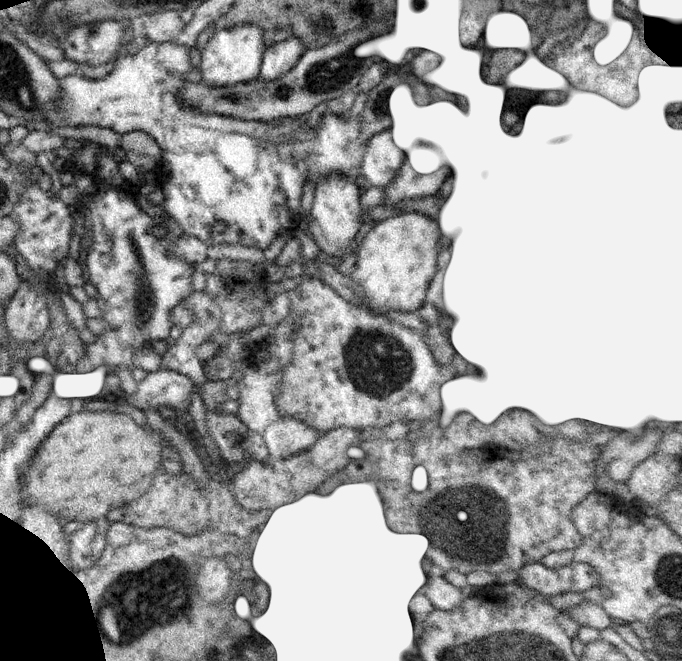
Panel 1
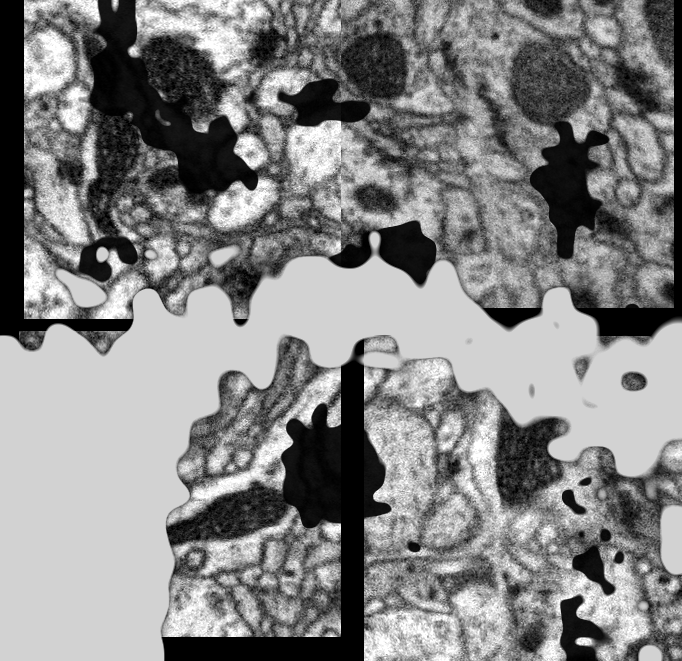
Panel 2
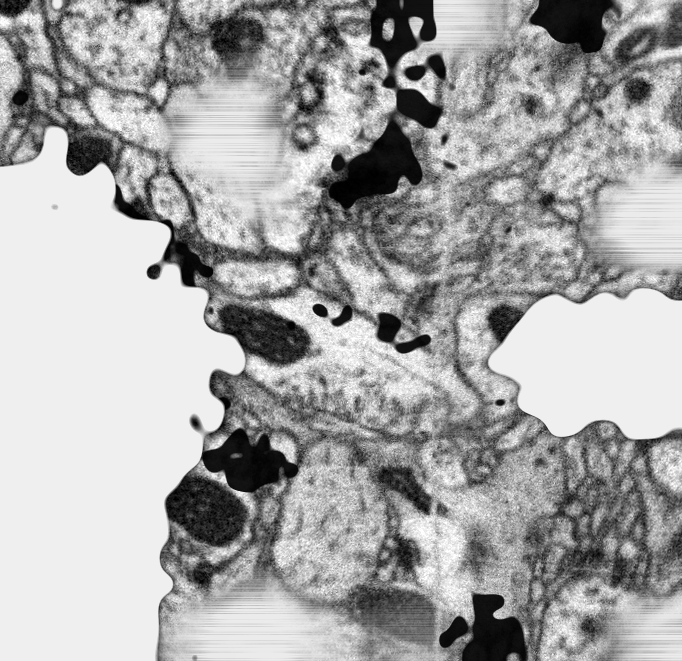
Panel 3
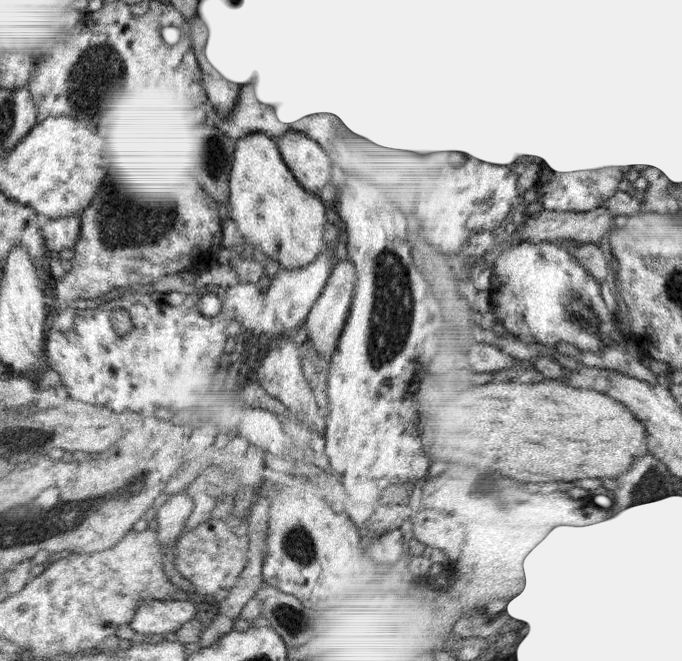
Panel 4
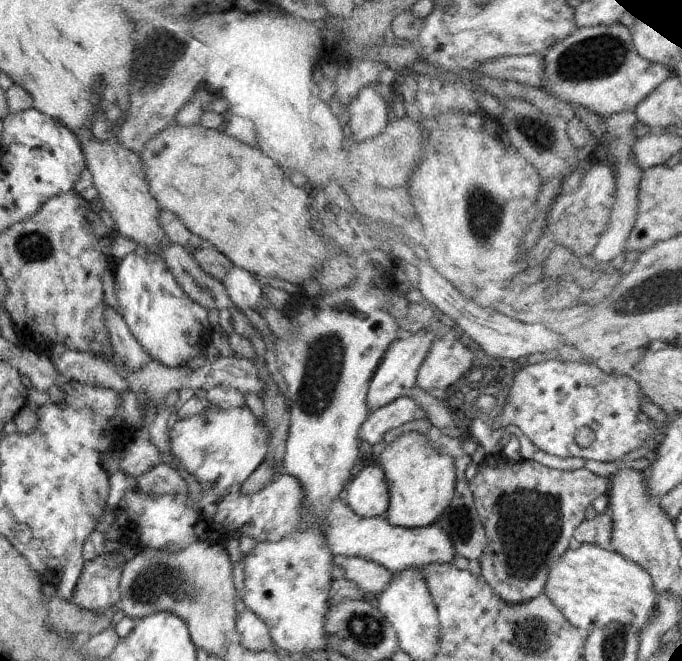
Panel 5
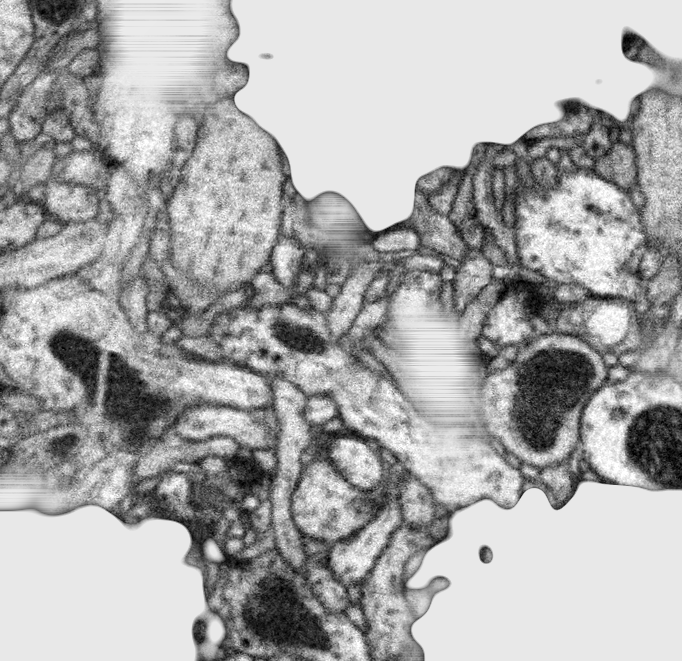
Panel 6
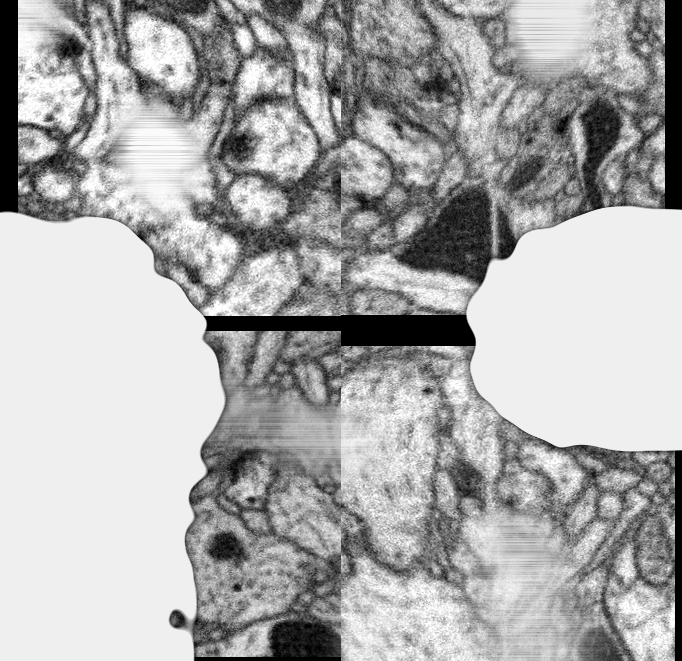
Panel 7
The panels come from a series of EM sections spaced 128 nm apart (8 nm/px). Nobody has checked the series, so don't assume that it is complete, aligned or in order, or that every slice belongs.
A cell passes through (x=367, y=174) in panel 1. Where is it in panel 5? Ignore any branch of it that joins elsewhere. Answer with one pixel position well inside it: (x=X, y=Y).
(x=366, y=497)

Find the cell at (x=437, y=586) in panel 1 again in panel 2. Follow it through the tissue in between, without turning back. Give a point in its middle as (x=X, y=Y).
(x=605, y=30)

